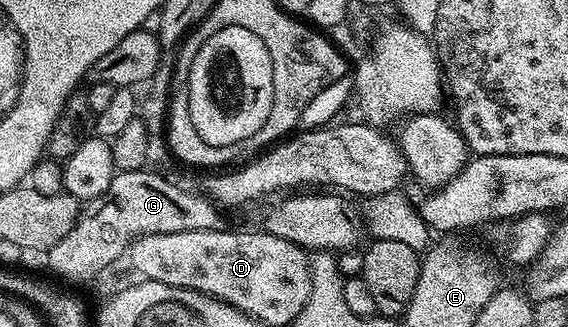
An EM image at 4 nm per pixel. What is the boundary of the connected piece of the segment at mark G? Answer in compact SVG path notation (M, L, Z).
M149 168L115 172L108 191L81 206L78 221L53 247L45 250L44 265L55 278L66 281L90 281L102 273L131 243L147 233L183 233L197 229L217 229L223 224L219 206L201 192L193 193Z

